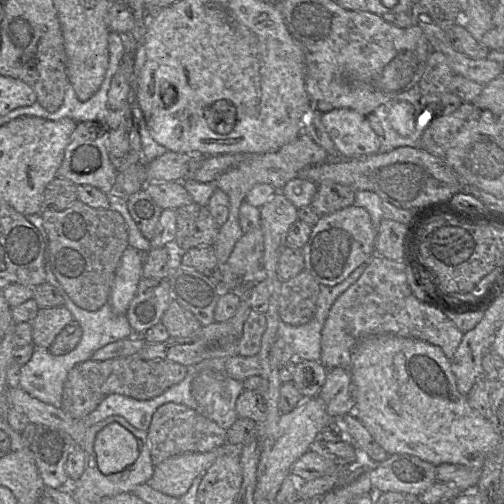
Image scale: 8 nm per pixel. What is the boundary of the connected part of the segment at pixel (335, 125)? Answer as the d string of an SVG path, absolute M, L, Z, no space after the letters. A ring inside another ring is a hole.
M334 109L321 115L338 154L345 159L378 154L381 139L367 117L346 109Z

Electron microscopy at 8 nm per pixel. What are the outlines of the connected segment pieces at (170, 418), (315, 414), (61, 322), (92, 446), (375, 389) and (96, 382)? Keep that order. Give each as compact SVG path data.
M177 403L161 405L153 414L147 430L151 460L156 467L164 460L184 453L212 451L226 443L227 430L195 410Z
M318 396L304 399L294 410L281 414L275 433L262 442L257 468L255 502L275 500L285 478L296 460L309 451L321 431L333 418L327 413L325 403Z
M64 305L39 308L29 322L32 328L33 345L48 349L58 334L73 320L73 315Z
M113 416L89 426L81 448L98 459L98 468L104 475L115 474L130 467L139 456L136 437L118 423Z
M372 335L359 341L352 354L352 395L354 414L389 456L406 454L436 467L448 463L482 470L499 442L492 423L472 409L467 397L458 391L450 360L443 350L421 340Z
M138 356L119 357L104 361L87 360L72 368L64 384L62 409L73 419L84 421L102 400L111 394L120 394L136 400L150 400L186 376L185 365L163 360L145 360Z

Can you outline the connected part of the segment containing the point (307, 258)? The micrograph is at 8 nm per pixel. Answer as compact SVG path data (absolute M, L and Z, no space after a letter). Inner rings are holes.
M349 206L322 216L312 227L310 238L302 248L305 271L321 286L333 287L345 281L354 270L369 262L375 253L377 230L370 214L362 207Z

